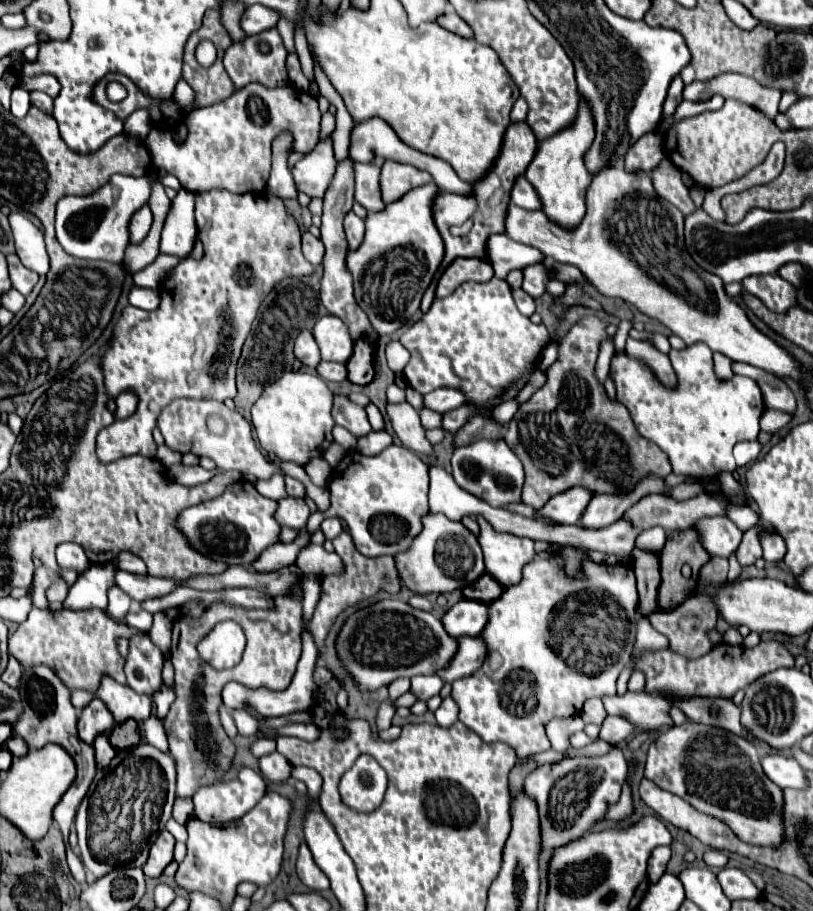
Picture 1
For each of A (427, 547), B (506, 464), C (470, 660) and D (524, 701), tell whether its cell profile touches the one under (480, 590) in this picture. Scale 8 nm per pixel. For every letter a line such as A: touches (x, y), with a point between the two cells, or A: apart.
A: touches (474, 581)
B: apart
C: apart
D: touches (498, 596)

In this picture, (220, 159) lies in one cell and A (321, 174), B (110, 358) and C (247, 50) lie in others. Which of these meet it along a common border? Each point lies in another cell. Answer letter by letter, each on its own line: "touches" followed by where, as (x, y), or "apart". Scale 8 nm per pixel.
A: touches (314, 147)
B: touches (231, 192)
C: touches (261, 85)

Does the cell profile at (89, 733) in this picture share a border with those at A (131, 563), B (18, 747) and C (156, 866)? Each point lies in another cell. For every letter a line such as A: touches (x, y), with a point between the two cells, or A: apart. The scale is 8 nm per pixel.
A: apart
B: apart
C: apart

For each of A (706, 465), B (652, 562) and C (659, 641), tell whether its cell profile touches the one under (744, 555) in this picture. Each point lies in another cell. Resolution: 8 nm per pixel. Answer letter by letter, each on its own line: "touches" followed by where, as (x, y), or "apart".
A: apart
B: apart
C: apart

